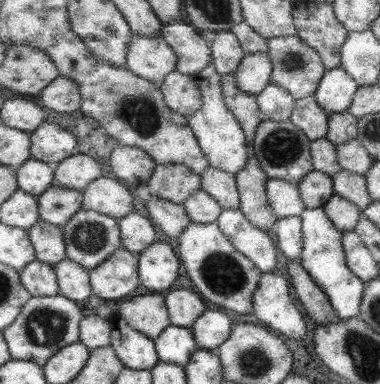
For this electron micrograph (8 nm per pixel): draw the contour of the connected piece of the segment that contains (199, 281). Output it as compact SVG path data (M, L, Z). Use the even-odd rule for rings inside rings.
M191 222L180 235L177 248L189 279L209 305L236 311L244 318L254 315L253 295L263 277L263 271L244 252L238 251L218 223Z

